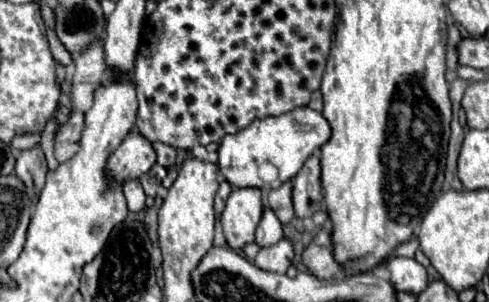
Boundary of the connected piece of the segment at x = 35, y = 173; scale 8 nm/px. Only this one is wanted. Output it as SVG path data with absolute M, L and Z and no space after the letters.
M40 147L22 151L22 155L16 159L16 177L24 181L24 187L28 189L28 197L32 203L36 203L36 197L40 197L40 189L44 189L46 173L46 159Z

